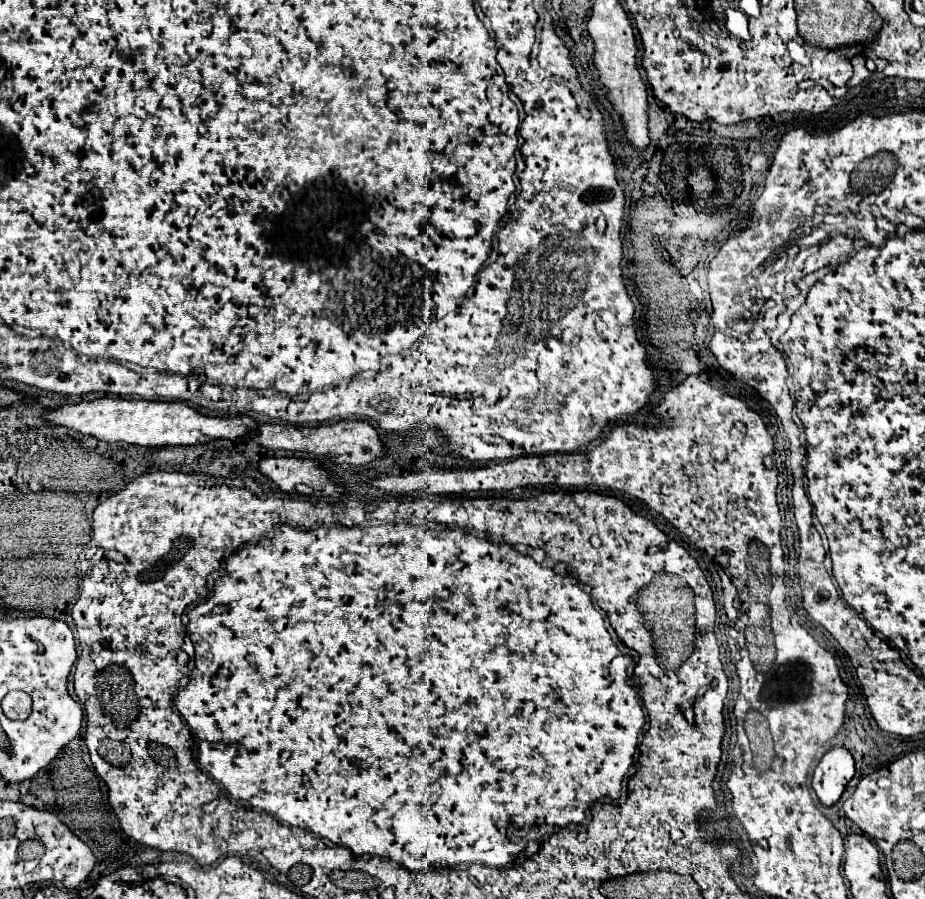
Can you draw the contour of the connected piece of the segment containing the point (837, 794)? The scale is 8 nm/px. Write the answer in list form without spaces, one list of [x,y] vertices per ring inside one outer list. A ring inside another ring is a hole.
[[[830,749],[814,769],[812,787],[824,807],[832,807],[846,791],[848,781],[854,777],[854,759],[842,749]]]

